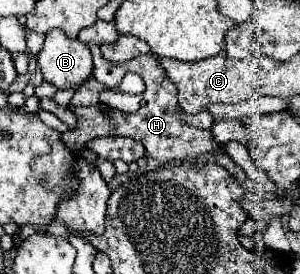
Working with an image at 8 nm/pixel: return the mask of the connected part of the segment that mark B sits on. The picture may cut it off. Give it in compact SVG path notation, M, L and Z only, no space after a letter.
M52 29L52 33L46 33L38 65L44 79L58 89L74 87L92 75L92 53L88 45L66 37L60 29Z

